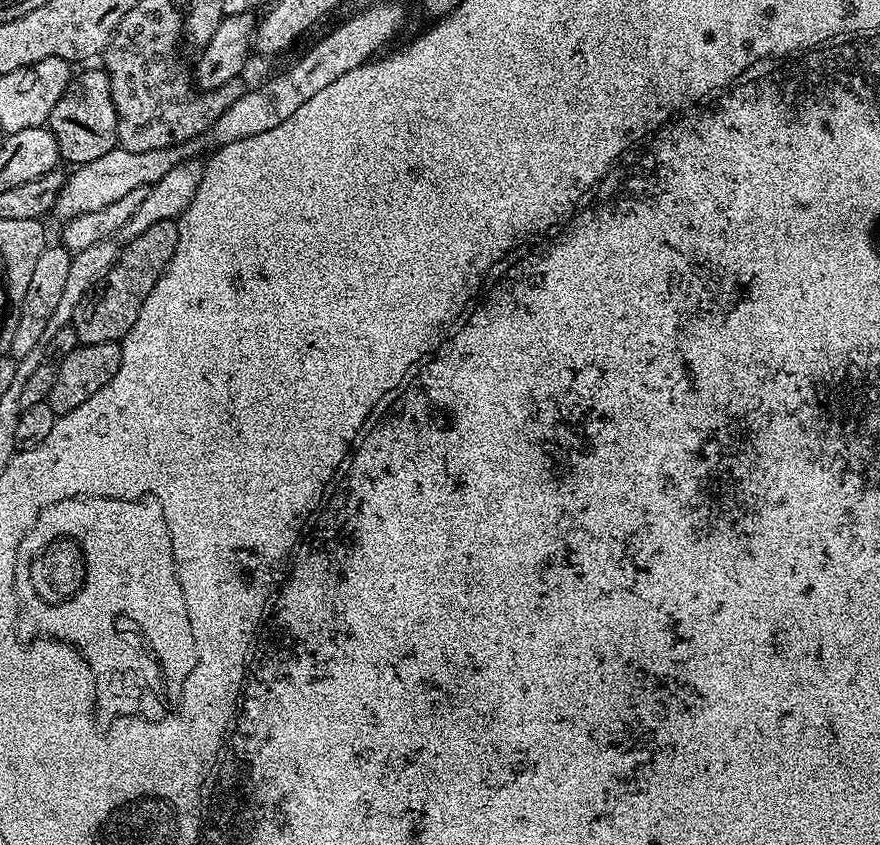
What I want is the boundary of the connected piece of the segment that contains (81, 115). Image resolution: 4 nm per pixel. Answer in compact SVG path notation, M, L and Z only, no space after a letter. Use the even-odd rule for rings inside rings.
M103 67L88 68L85 72L77 71L66 86L58 106L50 110L46 125L58 142L61 161L79 166L110 154L118 147L116 143L116 111L110 94L110 78Z

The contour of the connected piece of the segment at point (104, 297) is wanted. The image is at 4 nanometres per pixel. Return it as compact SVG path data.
M176 220L154 222L148 230L142 230L134 239L127 241L119 249L116 265L108 271L103 281L104 293L92 304L89 316L77 315L74 325L80 344L97 344L123 341L124 335L138 322L138 313L142 311L142 302L146 302L146 294L154 290L160 275L166 270L170 258L174 258L174 250L178 246L179 223Z

